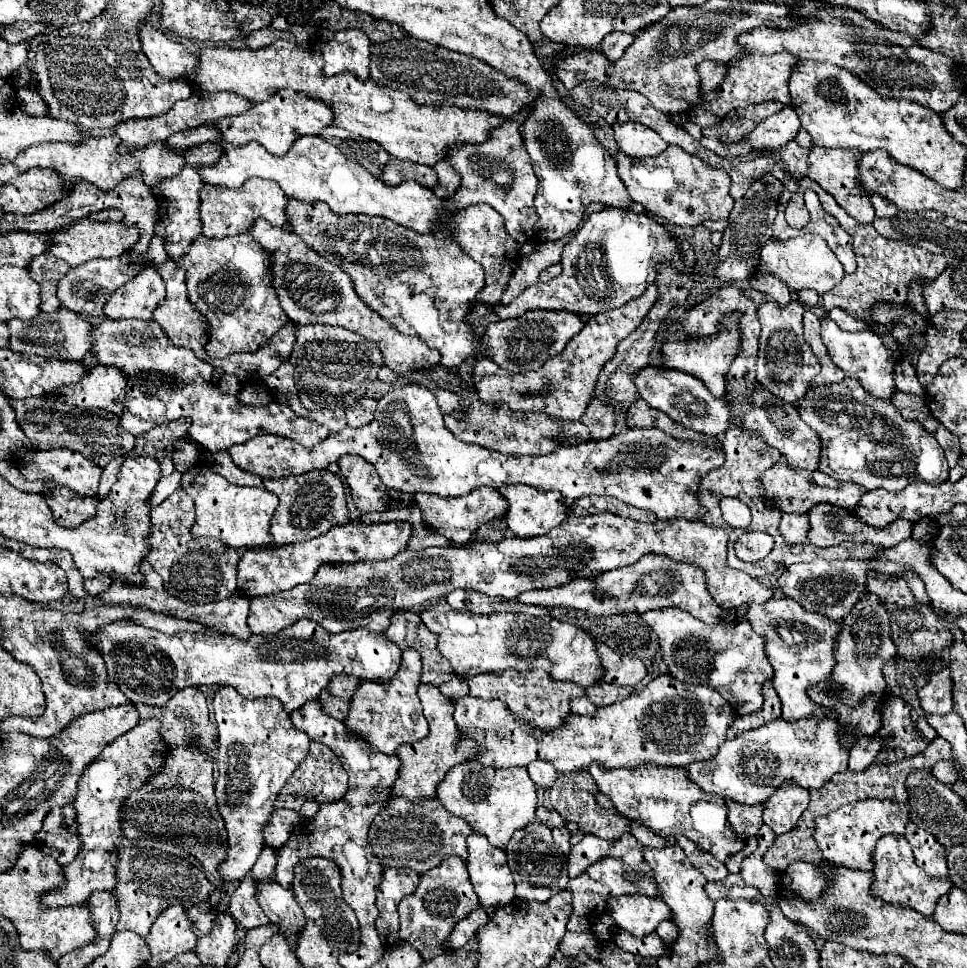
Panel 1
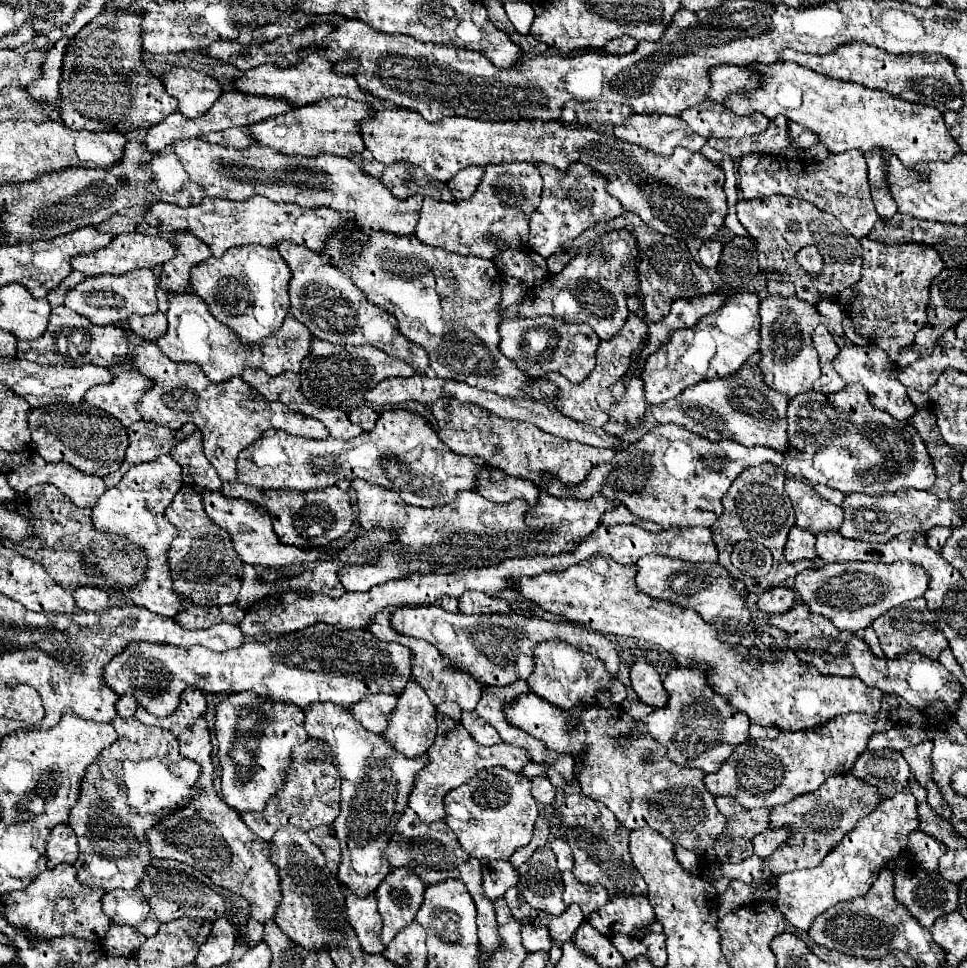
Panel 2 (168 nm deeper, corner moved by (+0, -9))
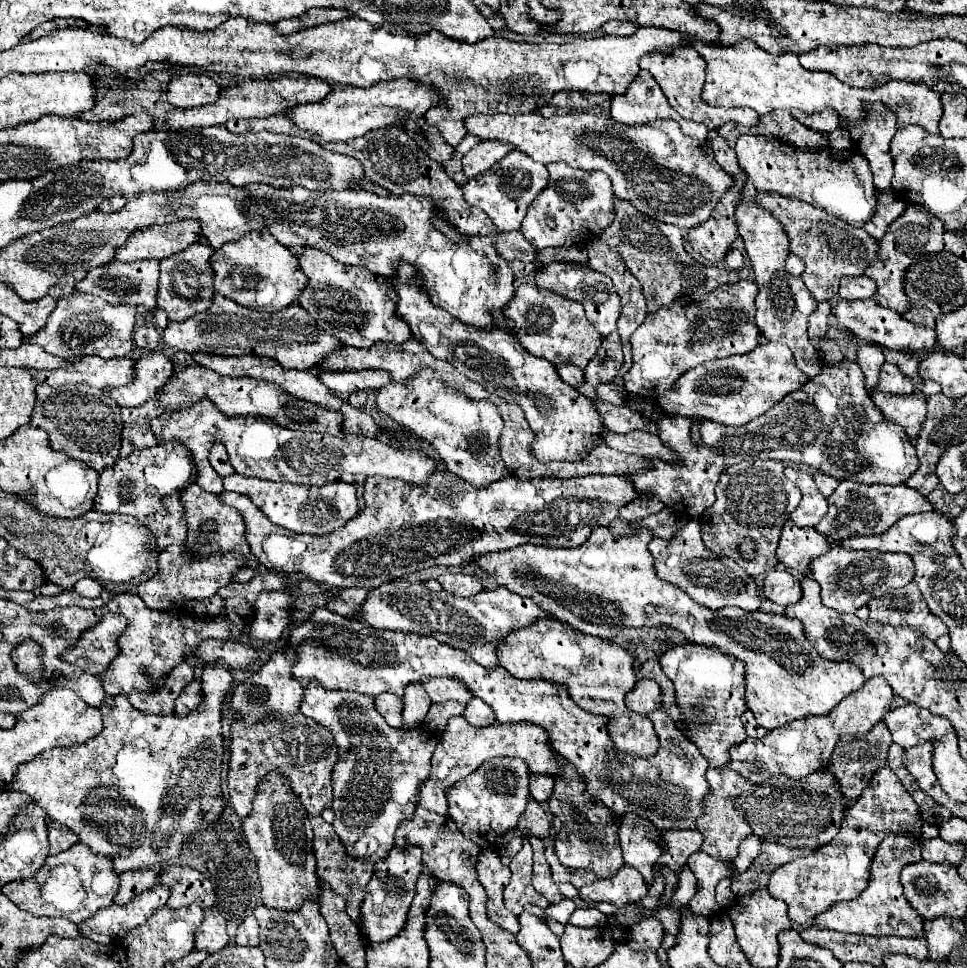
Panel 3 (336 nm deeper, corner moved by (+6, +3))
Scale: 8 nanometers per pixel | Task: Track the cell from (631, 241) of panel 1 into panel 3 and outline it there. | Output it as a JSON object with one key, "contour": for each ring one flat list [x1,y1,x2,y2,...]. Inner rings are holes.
{"contour":[[553,262,547,264,545,268,537,270,535,276,535,284,543,290,551,290,557,294,563,294,579,304,583,304,589,322,597,328,597,332,605,338,607,334,611,334,617,326,617,320,621,316,621,298,617,296,617,290,611,282,609,276,599,274,595,270,591,270,587,264,573,264,573,262]]}

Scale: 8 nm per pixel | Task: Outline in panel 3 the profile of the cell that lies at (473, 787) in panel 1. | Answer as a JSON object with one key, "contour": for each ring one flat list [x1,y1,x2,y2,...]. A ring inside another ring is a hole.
{"contour":[[491,758,475,774,455,782,447,790,449,816,463,830,465,838,479,842,481,848,487,848,495,838,515,826,515,818,523,814,523,806,529,802,529,766,519,758]]}

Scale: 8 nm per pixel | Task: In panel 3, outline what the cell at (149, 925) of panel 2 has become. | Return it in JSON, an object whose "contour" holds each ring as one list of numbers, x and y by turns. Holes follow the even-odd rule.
{"contour":[[155,884,149,890,143,890,127,904,113,904,99,910,95,916,79,924,79,934,97,942,97,944,120,943,129,930,143,924,157,908,167,904,169,888]]}

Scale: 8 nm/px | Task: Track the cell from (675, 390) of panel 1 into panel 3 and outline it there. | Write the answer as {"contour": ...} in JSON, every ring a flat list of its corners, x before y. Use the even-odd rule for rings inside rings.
{"contour":[[767,342,749,354,709,360,703,366,689,370,671,386,671,390,659,396,659,404,665,414,687,418,699,414,705,420,713,420,723,426,743,426,765,414,789,392,799,390,803,382,807,382,807,376,797,368,793,352,783,344]]}

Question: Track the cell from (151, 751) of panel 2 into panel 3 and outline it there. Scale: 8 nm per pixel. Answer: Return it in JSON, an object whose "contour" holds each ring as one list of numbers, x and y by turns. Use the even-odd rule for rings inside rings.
{"contour":[[207,664,201,676,203,702,183,718,177,714,143,714,131,706,125,694,105,696,99,706,103,714,103,730,83,746,53,748,39,754,31,762,23,762,17,766,11,790,29,794,51,820,69,826,71,830,75,828,79,842,87,846,115,848,111,856,119,874,125,870,149,868,155,862,169,862,185,850,185,842,195,832,217,822,225,810,221,792,221,770,225,756,221,710,231,684,233,672,229,668]]}

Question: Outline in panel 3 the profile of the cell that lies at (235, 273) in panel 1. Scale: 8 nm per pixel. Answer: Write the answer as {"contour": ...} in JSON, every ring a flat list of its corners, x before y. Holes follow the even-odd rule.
{"contour":[[251,232,237,242,223,244,213,252,211,264,215,266,215,292,225,294,241,306,263,312,285,310,297,302,307,286,307,276,301,272,297,256,269,232]]}

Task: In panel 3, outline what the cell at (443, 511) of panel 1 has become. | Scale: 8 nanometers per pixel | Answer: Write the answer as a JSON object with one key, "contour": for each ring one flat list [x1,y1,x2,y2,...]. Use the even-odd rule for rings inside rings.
{"contour":[[443,470,433,472,427,482,411,484,397,478,379,478,371,476,365,482,365,508,359,518,353,518,343,526,343,530,335,530,327,536,311,536,311,534,295,534,281,526,269,522,267,516,243,494,223,492,223,504,237,508,247,522,247,542,251,546,251,554,255,554,271,572,301,572,313,582,323,582,335,588,347,586,363,586,375,588,379,582,391,582,403,578,407,574,419,572,431,566,461,566,473,560,475,554,499,552,507,548,515,548,521,544,537,544,551,548,577,548,581,546,595,528,609,526,617,516,619,508,637,500,639,492,627,474,593,474,593,476,575,476,567,480,559,478,535,478,535,480,519,480,515,476,501,478,491,486,473,486,463,478]]}

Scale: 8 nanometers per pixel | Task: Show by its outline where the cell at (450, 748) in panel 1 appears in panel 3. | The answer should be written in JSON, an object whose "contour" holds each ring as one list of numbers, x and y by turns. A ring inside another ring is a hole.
{"contour":[[457,716,451,718,447,724,447,730,441,734,441,740,437,744,437,750,431,760,431,776,423,784,419,794,419,806,437,814,447,814,447,790,467,774,475,772,483,762,495,756,509,756,509,758,521,758,529,764,533,774,547,774,551,778,563,774,563,764,555,758,555,750,551,746,551,738,545,728,529,722,517,722,517,724,499,724,487,728,475,728,465,718]]}

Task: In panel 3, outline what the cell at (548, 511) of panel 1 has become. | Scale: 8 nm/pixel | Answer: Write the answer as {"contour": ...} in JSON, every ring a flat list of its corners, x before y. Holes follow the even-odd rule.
{"contour":[[421,368,411,374,405,384,389,382,379,388,377,408,395,420,399,426,411,430,419,438,433,444,433,448,445,460,449,472,475,484,489,486,491,482,507,476,507,468,499,456,499,436,503,428,503,418,487,400,471,400,447,386,437,372]]}

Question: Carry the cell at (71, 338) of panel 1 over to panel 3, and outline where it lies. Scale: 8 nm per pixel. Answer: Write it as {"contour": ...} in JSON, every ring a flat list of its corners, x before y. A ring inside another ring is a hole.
{"contour":[[73,292,69,296,59,298,57,308,51,312,47,326,35,338,25,338,23,342,35,342,45,352,59,358,77,358,77,356,101,356,101,358,119,358,127,356,133,348,133,332,135,332,135,316,137,306,119,304,113,306,99,296]]}

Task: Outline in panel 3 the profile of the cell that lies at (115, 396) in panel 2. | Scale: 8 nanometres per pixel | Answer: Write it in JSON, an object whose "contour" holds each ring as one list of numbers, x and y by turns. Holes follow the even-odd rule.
{"contour":[[153,352,151,356,141,356,137,360,137,376,131,386,123,386,119,390,107,390,119,406,139,406,155,396,155,392,167,384,173,376,175,364,161,352]]}

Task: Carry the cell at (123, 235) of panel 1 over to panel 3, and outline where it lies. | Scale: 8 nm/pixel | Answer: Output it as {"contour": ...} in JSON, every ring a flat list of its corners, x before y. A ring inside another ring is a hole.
{"contour":[[181,220,163,226,149,226,147,230,137,230,123,248,117,250,115,260,135,262,135,260,163,260,177,252,183,252,193,242,201,240,201,222]]}

